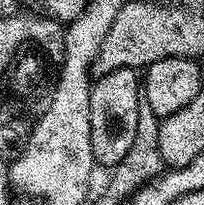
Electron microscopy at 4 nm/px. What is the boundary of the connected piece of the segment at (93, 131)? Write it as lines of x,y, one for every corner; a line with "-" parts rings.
134,68
113,70
92,83
89,94
89,134
96,165
114,166
129,154
137,130
137,110
141,103
141,76

